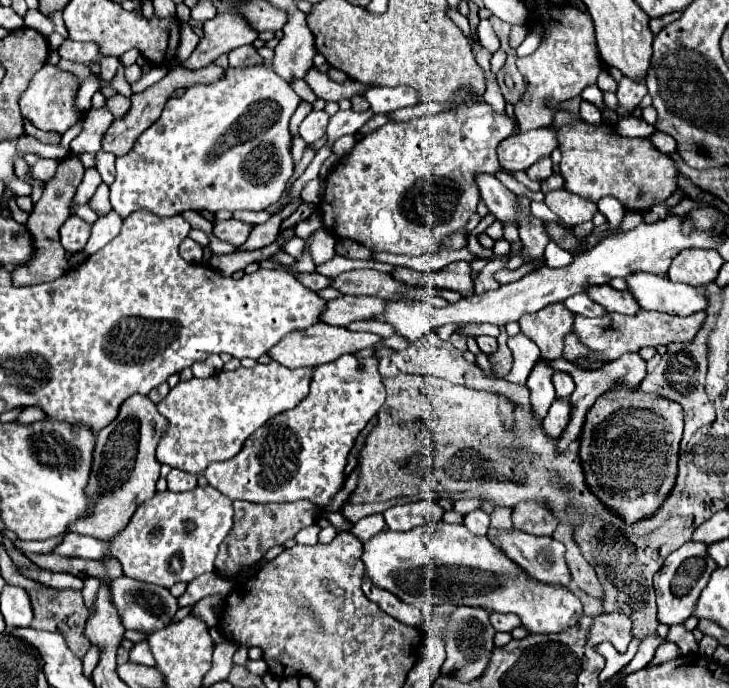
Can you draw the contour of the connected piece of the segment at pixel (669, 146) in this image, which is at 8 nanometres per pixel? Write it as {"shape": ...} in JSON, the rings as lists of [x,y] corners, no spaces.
{"shape":[[[655,130],[655,132],[649,136],[649,140],[653,142],[653,146],[655,146],[659,152],[665,152],[665,154],[673,154],[675,148],[677,148],[675,140],[673,140],[669,134],[663,134],[663,132],[659,132],[659,130]]]}

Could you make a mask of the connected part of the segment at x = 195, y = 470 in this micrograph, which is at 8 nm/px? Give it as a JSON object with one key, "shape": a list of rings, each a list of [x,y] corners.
{"shape":[[[269,362],[255,368],[239,366],[233,372],[217,372],[211,378],[179,382],[165,400],[157,404],[167,418],[165,432],[157,444],[157,462],[189,474],[201,474],[211,462],[233,458],[243,442],[273,416],[295,408],[307,394],[313,368],[285,368]]]}

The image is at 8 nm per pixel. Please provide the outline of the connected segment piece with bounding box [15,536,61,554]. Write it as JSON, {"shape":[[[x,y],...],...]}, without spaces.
{"shape":[[[61,536],[53,538],[53,540],[41,540],[41,542],[23,542],[23,540],[17,540],[15,546],[25,550],[25,552],[39,552],[39,554],[47,554],[53,550],[53,546],[57,546],[61,540]]]}

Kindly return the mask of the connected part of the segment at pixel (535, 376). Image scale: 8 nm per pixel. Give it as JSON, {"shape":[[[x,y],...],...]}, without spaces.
{"shape":[[[537,362],[535,368],[533,368],[531,374],[529,374],[527,388],[529,388],[529,392],[531,392],[531,410],[533,410],[533,414],[537,416],[537,420],[543,420],[543,416],[547,414],[549,406],[551,406],[553,400],[555,400],[553,382],[551,382],[553,372],[555,372],[555,370],[551,370],[547,364]]]}

